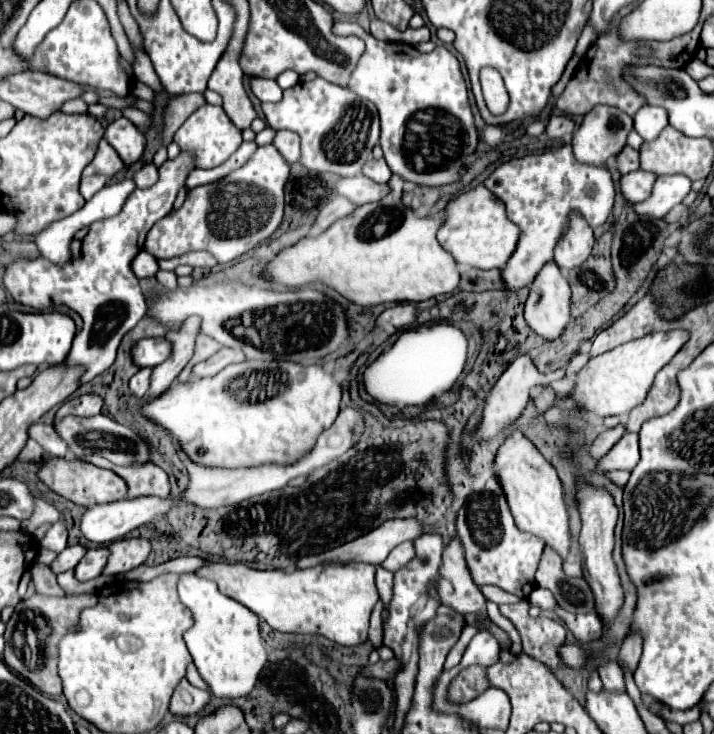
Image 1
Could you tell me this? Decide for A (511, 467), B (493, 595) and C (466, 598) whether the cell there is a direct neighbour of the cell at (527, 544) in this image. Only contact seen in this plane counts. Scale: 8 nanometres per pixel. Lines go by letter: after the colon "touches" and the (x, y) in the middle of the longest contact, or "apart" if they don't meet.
A: touches (511, 512)
B: touches (502, 589)
C: touches (466, 563)

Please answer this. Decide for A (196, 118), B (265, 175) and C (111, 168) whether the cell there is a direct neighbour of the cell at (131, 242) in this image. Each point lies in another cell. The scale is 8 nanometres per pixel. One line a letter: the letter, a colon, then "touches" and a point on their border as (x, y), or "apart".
A: touches (192, 157)
B: touches (153, 226)
C: apart

